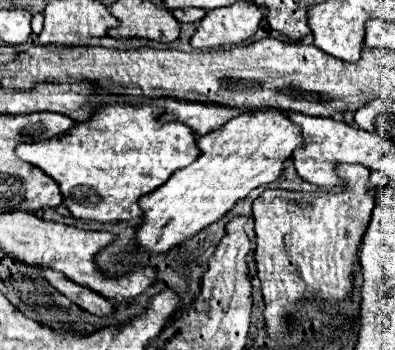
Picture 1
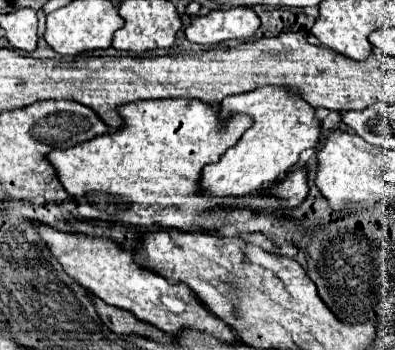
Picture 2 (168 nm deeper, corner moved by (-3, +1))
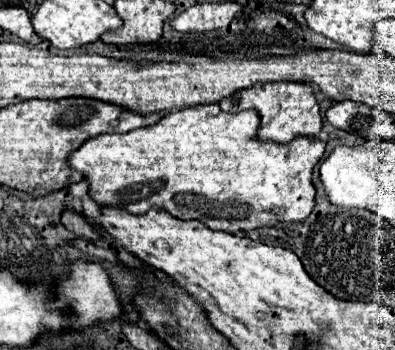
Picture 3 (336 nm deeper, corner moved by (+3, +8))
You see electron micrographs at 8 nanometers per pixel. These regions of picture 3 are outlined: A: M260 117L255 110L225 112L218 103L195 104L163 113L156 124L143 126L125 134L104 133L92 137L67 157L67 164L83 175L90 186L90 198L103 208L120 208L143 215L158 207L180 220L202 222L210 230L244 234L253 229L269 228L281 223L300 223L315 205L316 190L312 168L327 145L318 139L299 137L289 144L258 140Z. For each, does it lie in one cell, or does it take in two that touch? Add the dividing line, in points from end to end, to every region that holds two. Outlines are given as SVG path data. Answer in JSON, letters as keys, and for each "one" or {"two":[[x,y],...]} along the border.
{"A":"one"}

